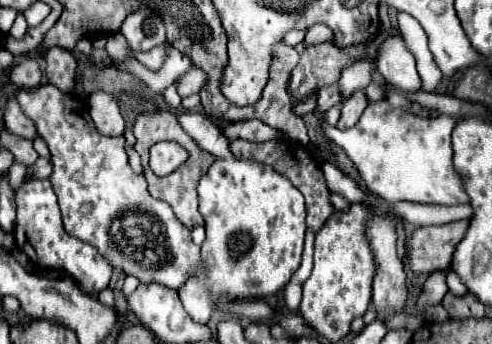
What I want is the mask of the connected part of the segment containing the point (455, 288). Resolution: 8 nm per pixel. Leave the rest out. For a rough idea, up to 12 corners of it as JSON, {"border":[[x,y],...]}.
{"border":[[447,271],[449,291],[457,296],[467,293],[467,287],[456,273]]}

